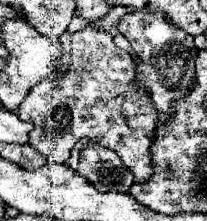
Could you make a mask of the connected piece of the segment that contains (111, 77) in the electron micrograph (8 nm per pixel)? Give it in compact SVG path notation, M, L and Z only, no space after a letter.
M87 23L83 31L71 35L71 63L65 75L51 75L47 81L39 81L29 95L23 99L19 107L19 117L23 121L31 121L35 127L29 133L29 145L35 147L41 155L45 155L51 163L65 163L71 155L71 149L79 139L91 139L103 147L115 149L115 153L123 159L123 163L135 175L135 181L147 181L153 175L153 167L149 163L149 147L153 143L155 127L157 127L157 109L149 101L145 89L135 83L135 63L131 55L119 49L113 43L113 35L103 31L95 23Z

